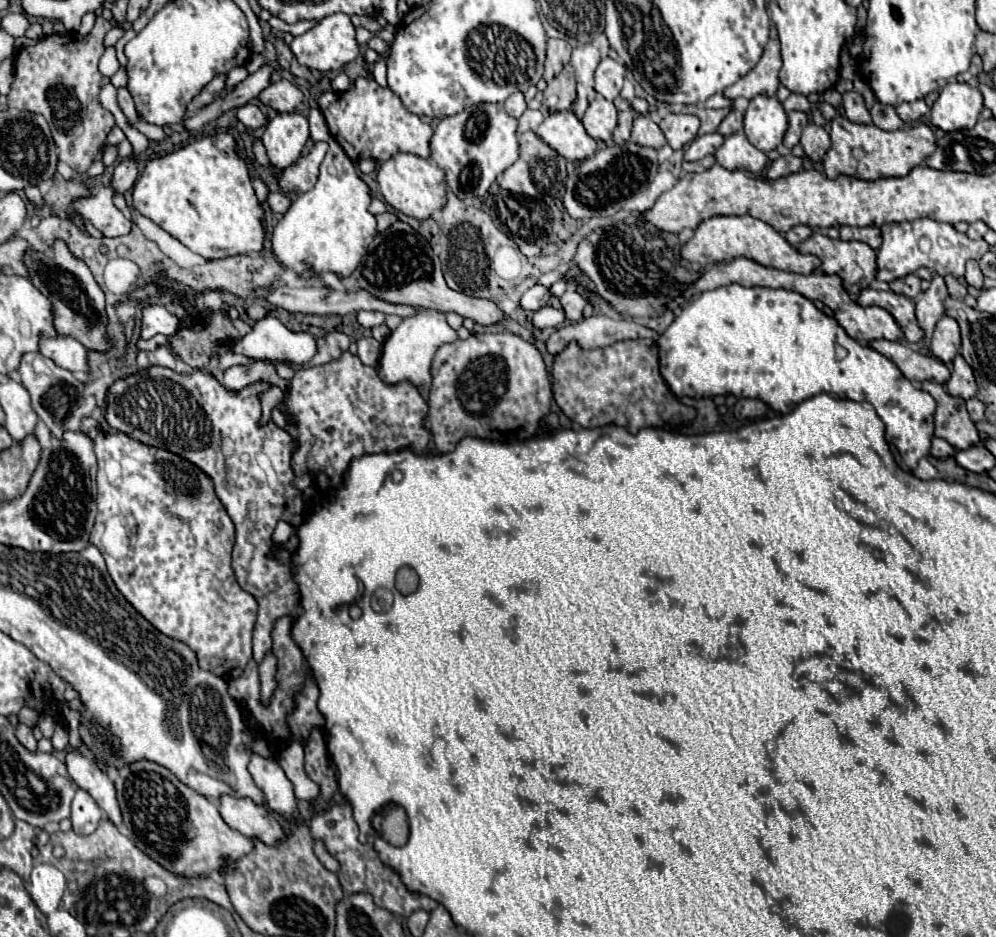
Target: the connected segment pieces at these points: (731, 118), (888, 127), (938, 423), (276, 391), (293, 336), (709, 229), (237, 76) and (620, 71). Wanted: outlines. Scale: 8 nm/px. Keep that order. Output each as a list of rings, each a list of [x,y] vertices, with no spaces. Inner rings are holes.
[[[732,109],[732,111],[724,117],[724,121],[720,123],[718,133],[722,133],[724,137],[728,137],[730,133],[738,133],[738,131],[742,131],[742,113],[736,111],[736,109]]]
[[[874,99],[874,105],[870,109],[872,115],[872,123],[884,131],[894,131],[894,129],[902,129],[904,121],[898,117],[896,109],[892,105],[884,105],[878,99]]]
[[[924,381],[922,391],[928,391],[936,399],[934,435],[948,441],[954,449],[968,449],[980,443],[976,425],[970,421],[964,399],[952,397],[940,383]]]
[[[272,385],[270,389],[258,393],[258,399],[260,399],[260,403],[262,403],[262,415],[266,417],[266,413],[270,413],[270,409],[272,409],[274,405],[278,405],[278,401],[282,401],[282,389],[276,387],[276,385]]]
[[[264,317],[252,327],[252,331],[246,337],[234,343],[234,353],[246,355],[258,361],[270,361],[274,365],[280,365],[280,363],[304,365],[318,353],[318,347],[316,347],[316,339],[310,333],[292,333],[276,317]]]
[[[734,215],[734,217],[710,217],[698,225],[694,237],[680,249],[680,255],[690,261],[698,263],[700,267],[708,267],[720,261],[730,261],[734,257],[748,257],[764,267],[774,267],[780,271],[790,273],[812,273],[820,261],[814,255],[798,253],[778,231],[774,231],[768,223],[754,219],[750,215]]]
[[[234,67],[230,73],[228,73],[228,79],[226,79],[226,87],[228,89],[232,89],[232,87],[236,87],[238,83],[242,83],[246,77],[248,77],[250,73],[244,69],[244,67]]]
[[[606,57],[598,65],[596,75],[594,75],[594,81],[596,81],[594,89],[602,97],[606,97],[608,101],[614,101],[620,95],[622,85],[624,85],[624,67],[618,61]]]

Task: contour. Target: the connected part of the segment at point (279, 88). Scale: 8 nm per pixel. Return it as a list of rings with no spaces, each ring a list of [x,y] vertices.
[[[280,79],[280,81],[268,85],[268,87],[258,95],[258,99],[260,99],[264,105],[272,107],[274,111],[278,111],[278,113],[284,113],[284,111],[288,113],[288,111],[294,111],[294,109],[302,103],[304,95],[302,95],[302,91],[300,91],[298,87],[294,87],[290,81]]]

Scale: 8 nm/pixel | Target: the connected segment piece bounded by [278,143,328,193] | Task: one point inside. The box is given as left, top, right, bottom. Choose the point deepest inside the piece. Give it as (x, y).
(300, 177)

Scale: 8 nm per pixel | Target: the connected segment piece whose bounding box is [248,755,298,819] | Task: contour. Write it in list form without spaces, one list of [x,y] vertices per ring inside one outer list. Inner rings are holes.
[[[252,755],[248,771],[254,777],[256,785],[262,789],[262,793],[266,797],[266,805],[270,809],[284,815],[286,819],[292,819],[298,815],[292,783],[288,781],[282,767],[274,759],[264,759],[264,757]]]

